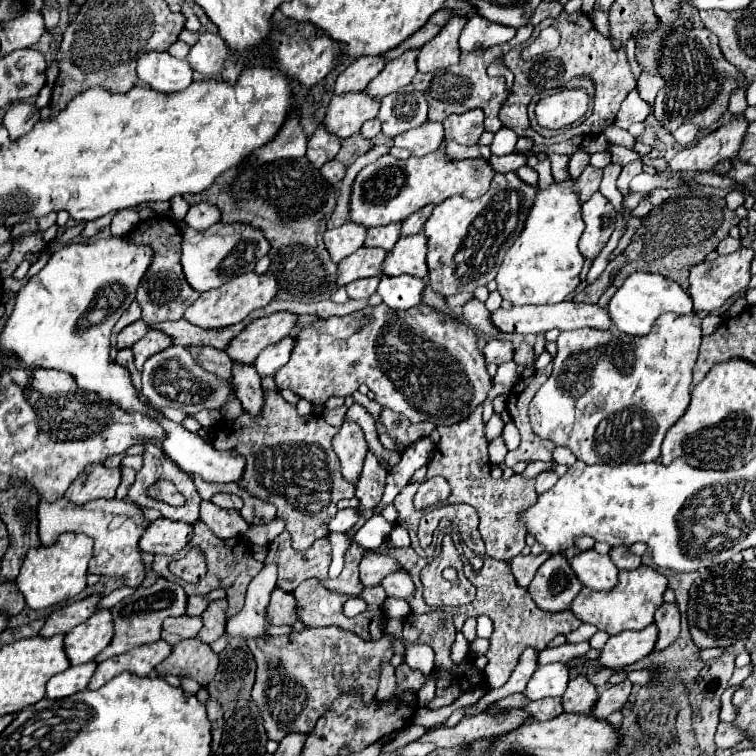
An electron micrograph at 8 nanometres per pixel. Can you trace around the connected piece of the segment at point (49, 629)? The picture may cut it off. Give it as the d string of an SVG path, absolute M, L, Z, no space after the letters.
M93 593L93 595L89 595L81 601L73 601L65 607L53 611L45 621L45 625L41 629L41 635L43 637L53 637L57 633L69 633L75 625L83 623L85 619L89 619L97 611L101 599L103 599L101 593Z

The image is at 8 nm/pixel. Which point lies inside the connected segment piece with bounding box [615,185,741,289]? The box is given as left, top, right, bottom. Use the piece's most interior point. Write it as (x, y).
(675, 236)

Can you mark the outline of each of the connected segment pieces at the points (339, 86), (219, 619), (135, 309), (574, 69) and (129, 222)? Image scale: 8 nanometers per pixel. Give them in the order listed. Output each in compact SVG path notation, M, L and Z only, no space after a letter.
M359 57L355 59L339 77L335 83L335 93L345 93L345 91L361 91L367 87L367 83L381 73L385 67L385 57Z
M217 599L211 601L209 607L203 611L203 629L199 631L199 639L203 639L205 643L213 643L223 635L223 627L225 627L225 613L227 613L227 599Z
M133 301L131 305L129 305L129 309L121 315L121 319L117 321L117 325L115 325L115 331L113 333L119 333L123 327L127 327L129 323L133 323L133 321L137 321L141 317L141 307L139 307L139 303L137 301Z
M563 13L559 19L543 19L535 31L533 31L533 37L535 39L539 35L539 31L543 27L549 27L553 25L559 33L561 33L561 43L557 47L557 51L551 51L551 53L545 53L545 55L537 55L529 61L525 61L521 57L521 51L525 45L519 45L515 49L511 49L507 55L505 55L505 65L507 69L511 69L515 73L515 85L511 89L511 95L509 95L509 101L505 101L505 105L501 107L501 123L509 129L513 129L519 137L531 137L537 145L551 145L551 143L557 143L557 141L563 141L563 139L569 139L569 137L559 137L559 139L547 139L547 137L541 137L537 131L531 129L529 121L527 121L527 105L531 103L531 99L537 95L537 93L543 93L551 87L561 87L561 83L569 83L571 77L586 76L595 84L594 104L597 106L594 108L594 113L591 113L587 117L587 123L583 123L583 135L599 135L603 133L603 129L607 125L611 125L615 121L615 115L619 111L619 105L621 101L627 97L627 93L635 87L635 79L633 79L633 73L631 73L631 67L629 67L629 61L627 61L627 55L625 51L617 51L613 49L611 41L607 37L603 37L595 27L593 23L589 21L589 17L585 13Z
M125 209L115 215L115 219L111 221L109 227L115 237L125 237L135 227L135 223L139 223L139 213L133 209Z

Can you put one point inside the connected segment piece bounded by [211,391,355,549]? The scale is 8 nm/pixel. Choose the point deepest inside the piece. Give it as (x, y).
(290, 464)

